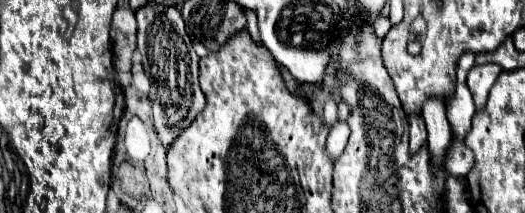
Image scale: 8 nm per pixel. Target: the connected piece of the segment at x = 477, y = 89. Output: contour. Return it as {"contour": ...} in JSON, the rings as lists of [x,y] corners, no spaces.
{"contour":[[[475,64],[473,70],[467,76],[467,86],[473,94],[475,108],[483,108],[485,100],[489,96],[489,88],[495,84],[497,76],[503,72],[503,68],[497,68],[497,64]]]}

